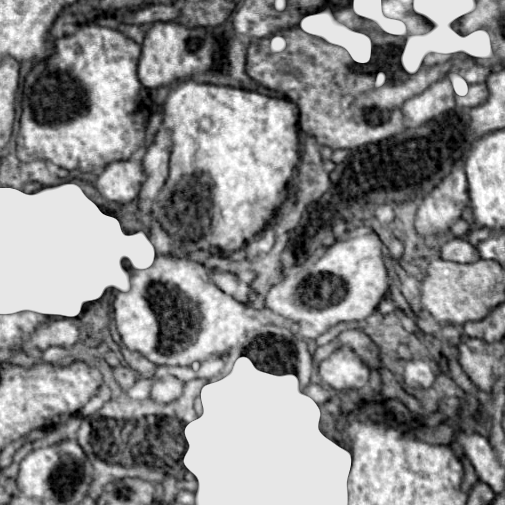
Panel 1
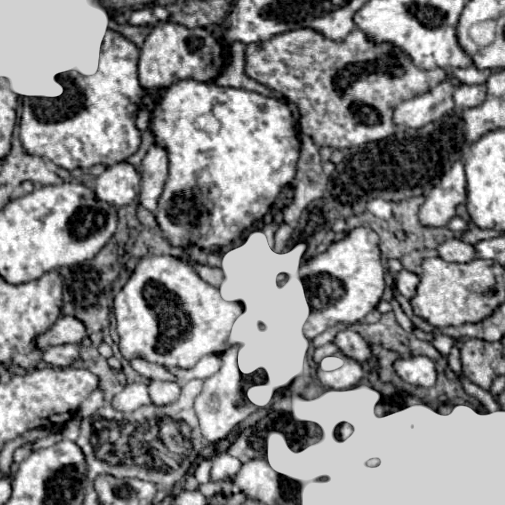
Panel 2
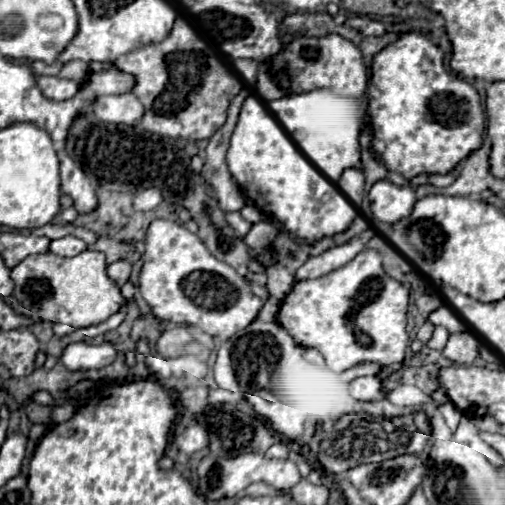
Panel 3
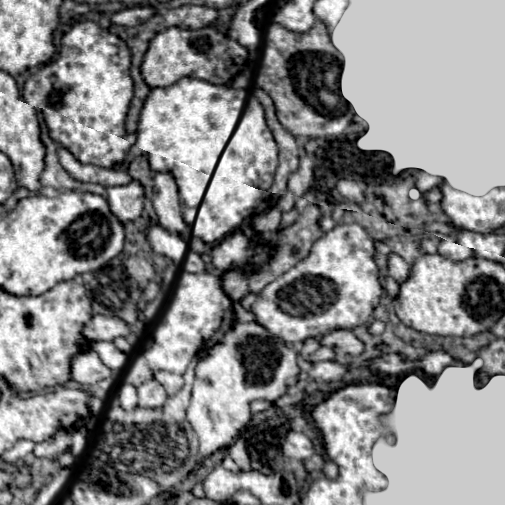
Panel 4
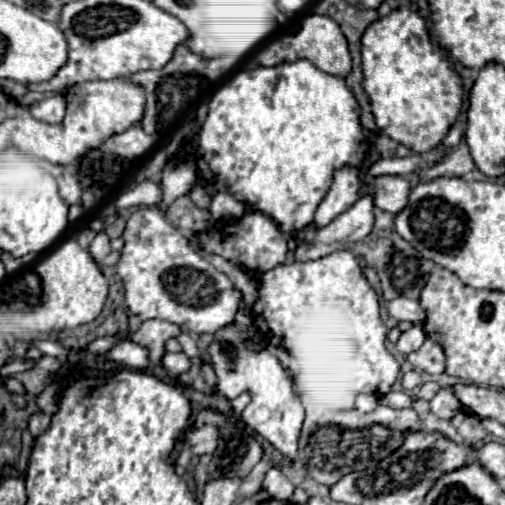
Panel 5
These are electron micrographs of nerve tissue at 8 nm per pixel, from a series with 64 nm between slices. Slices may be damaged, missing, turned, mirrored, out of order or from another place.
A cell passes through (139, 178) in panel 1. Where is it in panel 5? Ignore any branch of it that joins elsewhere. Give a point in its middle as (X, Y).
(389, 193)

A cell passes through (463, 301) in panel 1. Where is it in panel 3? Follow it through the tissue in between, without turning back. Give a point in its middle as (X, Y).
(72, 292)

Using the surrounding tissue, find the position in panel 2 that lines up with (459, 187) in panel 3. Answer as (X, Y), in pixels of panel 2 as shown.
(46, 176)

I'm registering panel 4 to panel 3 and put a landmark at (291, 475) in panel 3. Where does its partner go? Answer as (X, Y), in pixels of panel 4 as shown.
(211, 486)

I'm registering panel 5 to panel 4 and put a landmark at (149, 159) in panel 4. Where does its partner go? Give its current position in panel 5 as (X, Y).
(358, 145)

